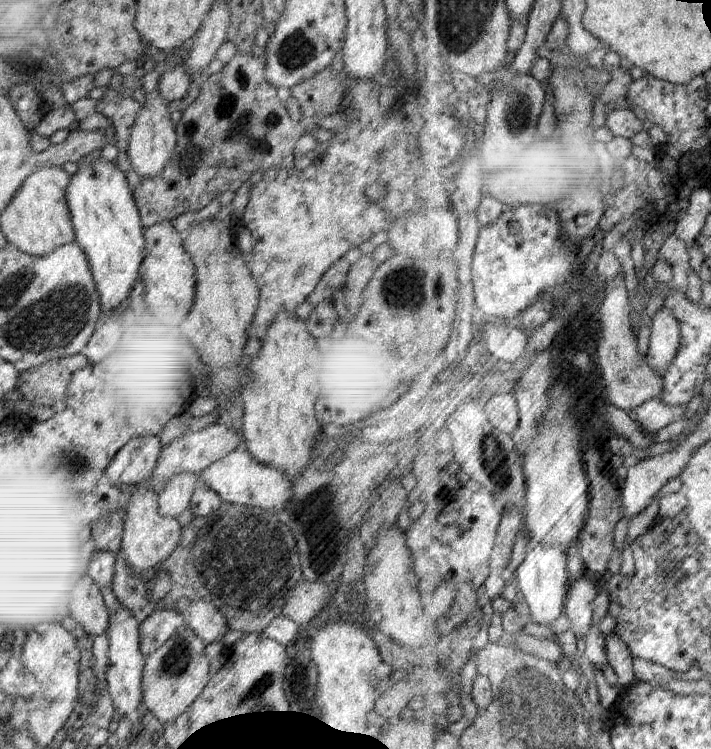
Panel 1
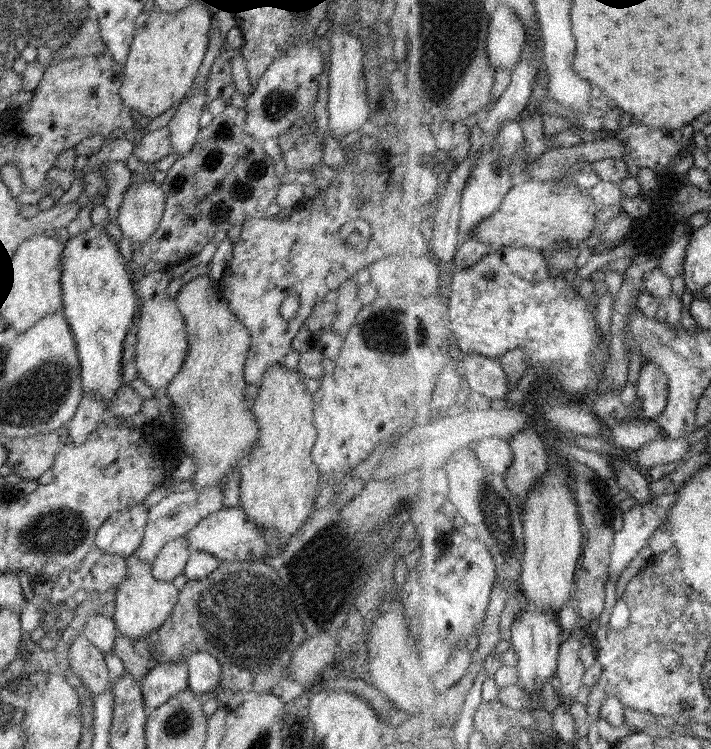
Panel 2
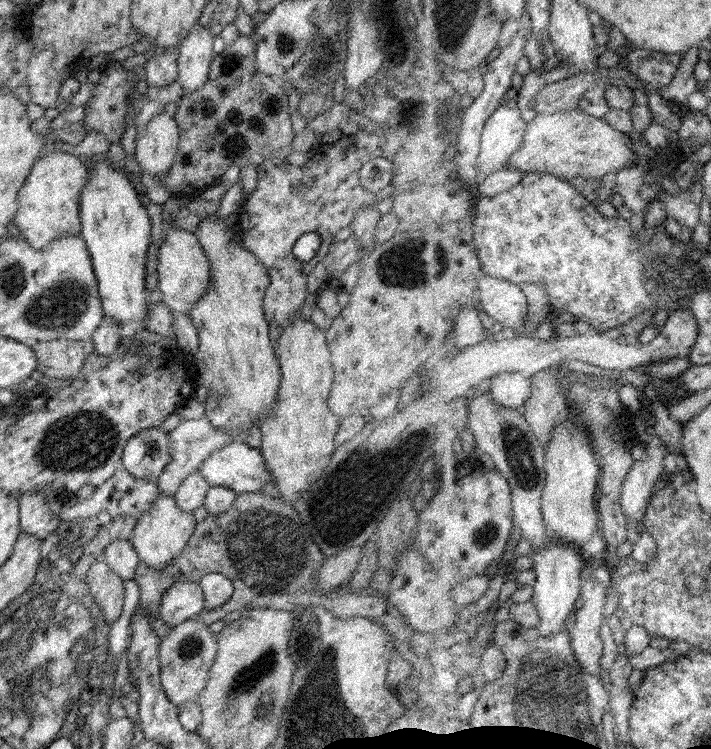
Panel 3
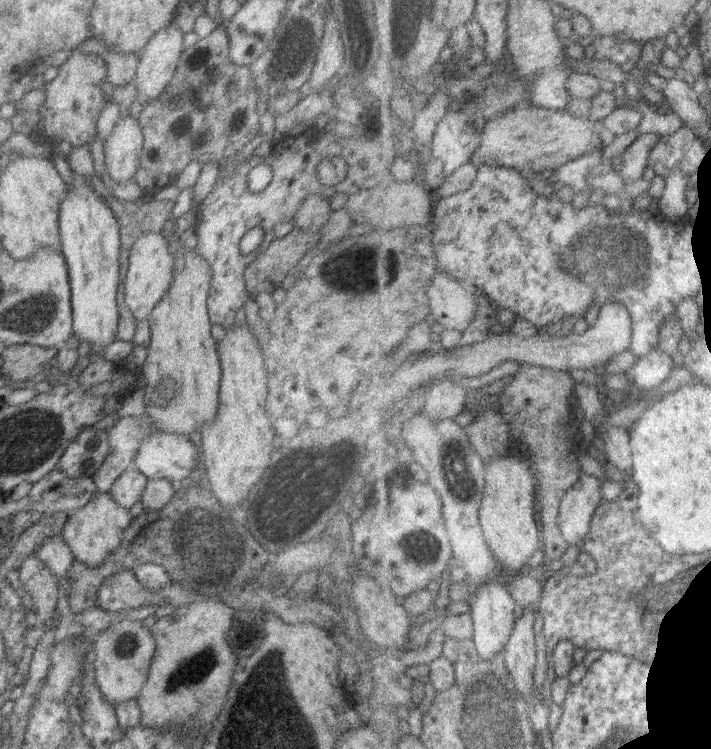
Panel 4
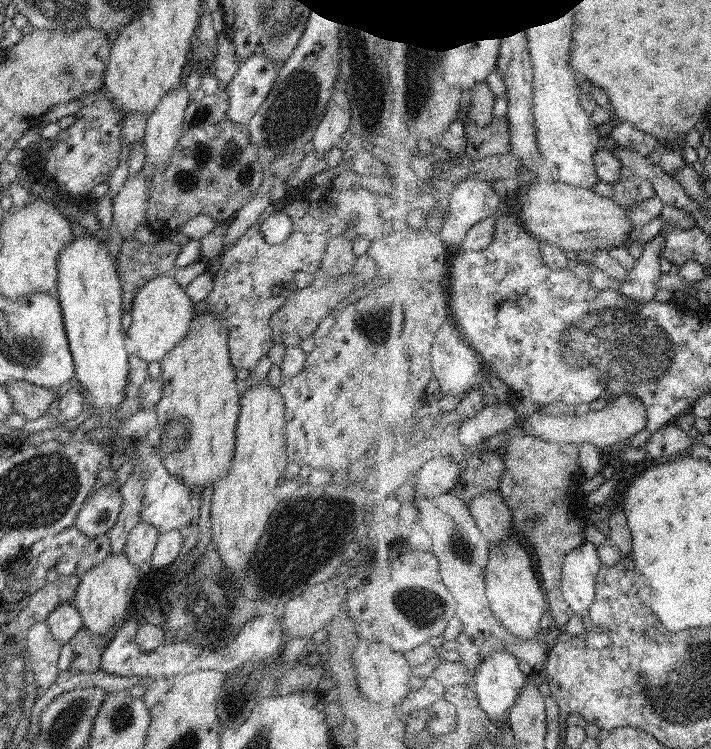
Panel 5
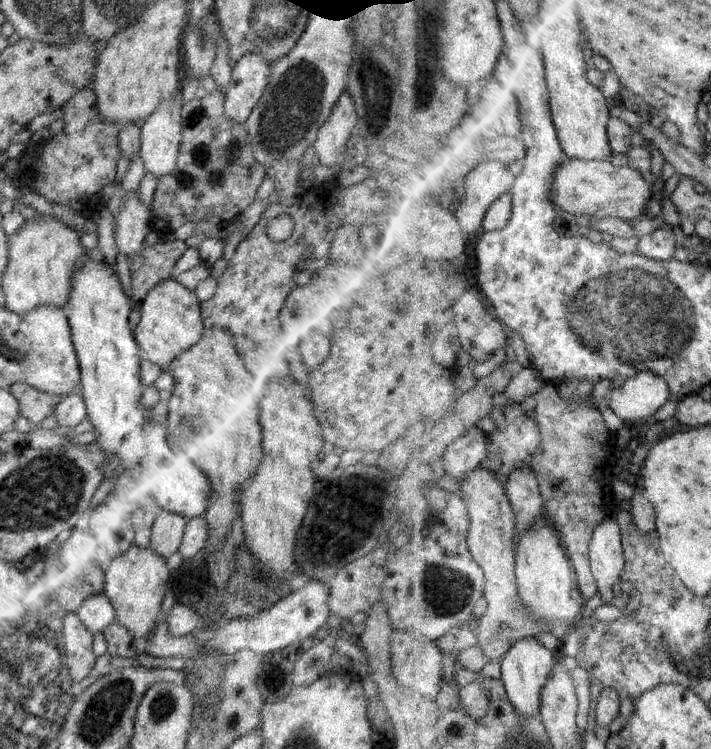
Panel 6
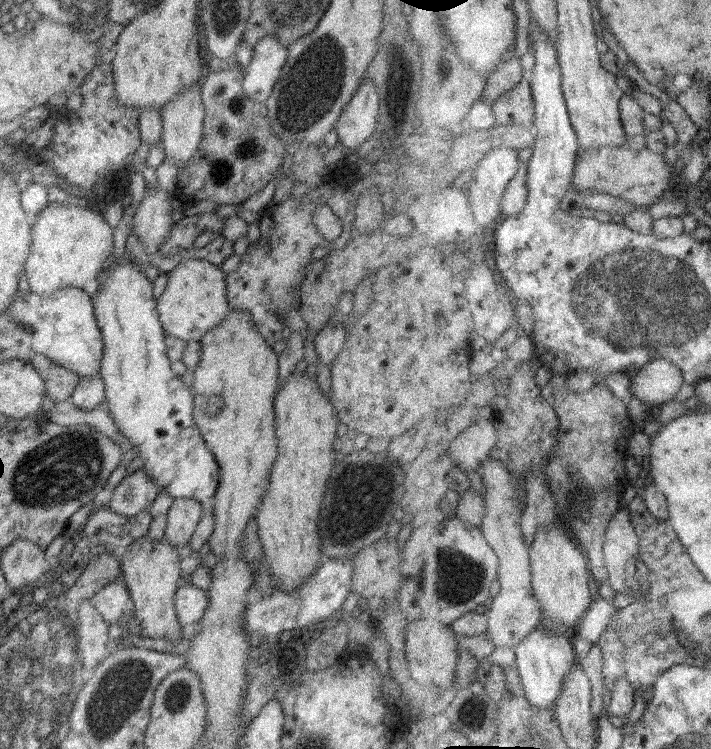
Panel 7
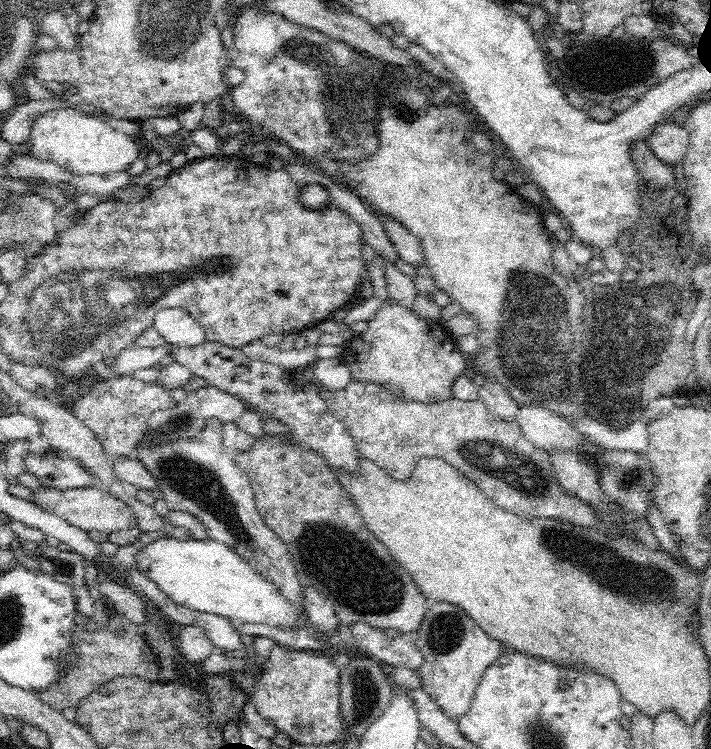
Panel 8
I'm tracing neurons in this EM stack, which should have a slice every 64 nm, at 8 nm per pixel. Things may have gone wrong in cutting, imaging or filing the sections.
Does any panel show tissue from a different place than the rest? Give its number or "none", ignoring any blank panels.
8

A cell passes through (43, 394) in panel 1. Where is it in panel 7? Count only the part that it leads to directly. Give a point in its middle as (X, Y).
(60, 384)

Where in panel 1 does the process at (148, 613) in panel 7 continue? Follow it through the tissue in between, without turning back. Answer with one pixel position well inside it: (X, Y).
(148, 538)

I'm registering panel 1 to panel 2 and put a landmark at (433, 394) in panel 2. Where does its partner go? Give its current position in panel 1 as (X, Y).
(445, 353)

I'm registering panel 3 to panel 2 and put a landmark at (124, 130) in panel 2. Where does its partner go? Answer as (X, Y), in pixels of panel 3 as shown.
(137, 47)

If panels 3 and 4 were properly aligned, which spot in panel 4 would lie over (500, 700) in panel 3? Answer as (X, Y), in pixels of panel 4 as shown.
(447, 713)

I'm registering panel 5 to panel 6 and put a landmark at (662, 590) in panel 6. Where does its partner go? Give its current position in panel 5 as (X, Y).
(634, 628)

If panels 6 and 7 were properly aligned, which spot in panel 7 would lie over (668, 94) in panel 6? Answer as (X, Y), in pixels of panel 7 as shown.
(682, 78)

